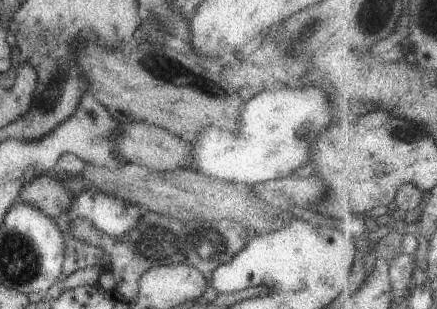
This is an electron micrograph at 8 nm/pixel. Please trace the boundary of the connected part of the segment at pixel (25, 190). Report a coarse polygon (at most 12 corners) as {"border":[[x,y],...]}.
{"border":[[46,174],[26,183],[20,203],[54,220],[72,199],[60,179]]}

